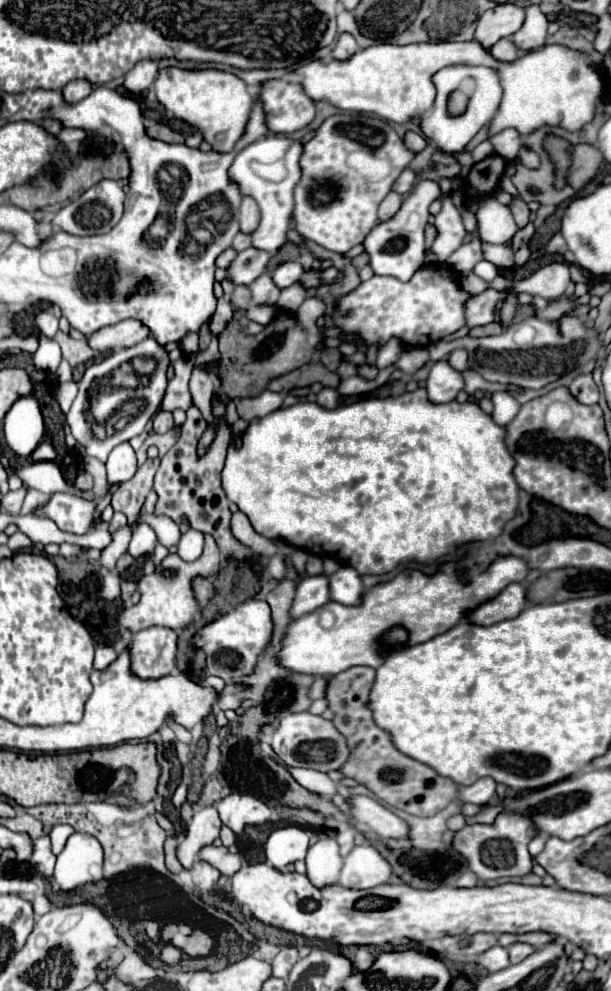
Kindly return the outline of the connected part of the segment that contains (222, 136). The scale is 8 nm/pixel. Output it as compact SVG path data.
M169 66L159 70L153 94L155 98L177 118L187 120L195 128L199 128L205 140L217 152L231 152L235 142L243 136L245 124L249 120L249 110L253 106L253 96L249 94L247 84L231 72L207 68L207 70L183 70L177 66Z

